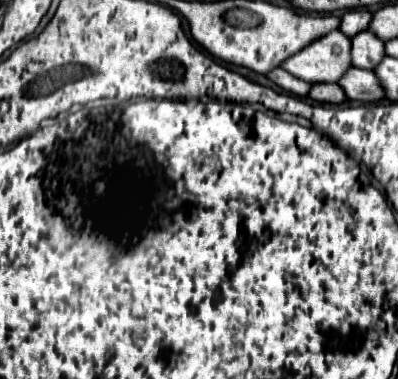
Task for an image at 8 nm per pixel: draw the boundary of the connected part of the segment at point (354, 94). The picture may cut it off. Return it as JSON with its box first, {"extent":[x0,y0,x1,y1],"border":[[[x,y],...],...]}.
{"extent":[338,68,382,102],"border":[[[350,68],[340,80],[338,84],[342,86],[346,98],[350,100],[358,100],[358,102],[376,102],[382,100],[382,92],[378,92],[378,82],[374,80],[374,72],[372,70],[364,70],[364,68]]]}

